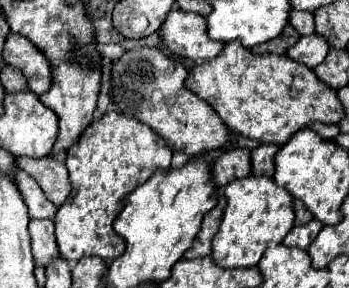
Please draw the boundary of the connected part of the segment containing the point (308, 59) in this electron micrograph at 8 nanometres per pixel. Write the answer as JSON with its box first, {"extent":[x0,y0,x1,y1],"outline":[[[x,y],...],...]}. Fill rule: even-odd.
{"extent":[287,33,329,69],"outline":[[[313,33],[313,35],[301,37],[301,39],[287,51],[287,55],[289,55],[293,61],[303,63],[303,65],[307,65],[309,69],[313,69],[313,67],[317,67],[317,65],[325,59],[327,51],[329,51],[329,43],[327,43],[321,35],[315,35],[315,33]]]}

